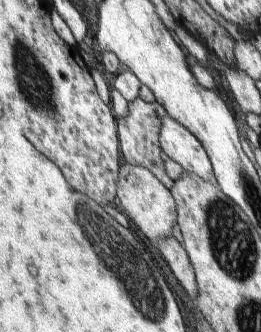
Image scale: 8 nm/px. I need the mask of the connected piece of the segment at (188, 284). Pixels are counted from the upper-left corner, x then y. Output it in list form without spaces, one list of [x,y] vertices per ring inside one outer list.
[[[167,237],[155,245],[188,297],[194,302],[199,295],[199,285],[183,243],[179,243],[175,237]]]

